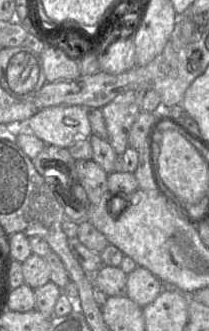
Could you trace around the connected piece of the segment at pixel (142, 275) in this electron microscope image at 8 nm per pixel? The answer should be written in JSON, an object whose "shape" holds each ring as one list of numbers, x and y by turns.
{"shape":[[138,266,127,275,127,297,141,308,152,303,165,284,148,269]]}

